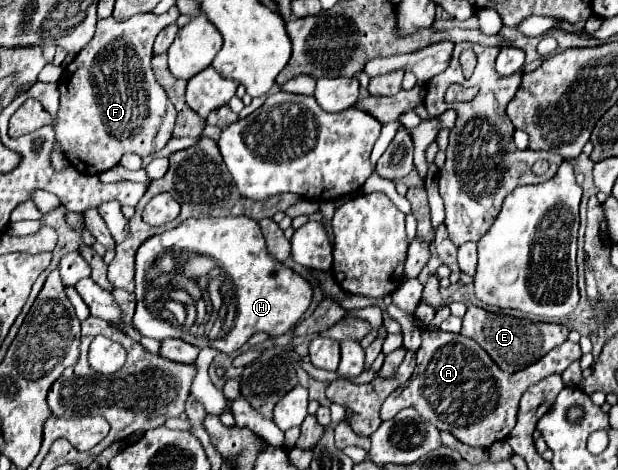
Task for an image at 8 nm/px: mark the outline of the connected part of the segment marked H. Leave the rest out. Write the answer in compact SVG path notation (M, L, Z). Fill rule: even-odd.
M204 217L186 219L178 227L164 231L160 235L148 237L136 251L136 277L144 277L144 271L156 261L162 251L188 251L206 255L218 261L224 273L232 279L236 287L236 317L234 327L214 339L210 347L222 353L238 351L254 333L268 333L270 337L280 337L296 327L300 317L312 303L312 285L308 279L280 263L268 253L264 235L258 221L248 217Z

